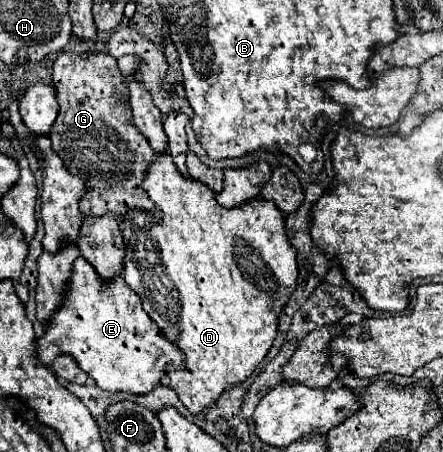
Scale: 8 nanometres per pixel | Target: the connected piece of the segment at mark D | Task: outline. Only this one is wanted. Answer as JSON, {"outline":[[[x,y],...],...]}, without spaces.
{"outline":[[[161,151],[149,163],[143,189],[161,211],[161,221],[155,223],[155,215],[147,215],[147,211],[131,211],[127,219],[121,219],[123,241],[127,243],[123,279],[141,297],[143,309],[165,337],[185,353],[183,369],[169,367],[169,387],[191,413],[203,415],[203,409],[227,387],[247,379],[273,345],[277,317],[295,291],[297,253],[287,241],[283,215],[275,203],[255,197],[231,209],[219,207],[215,193],[205,183],[179,173],[169,151]]]}

